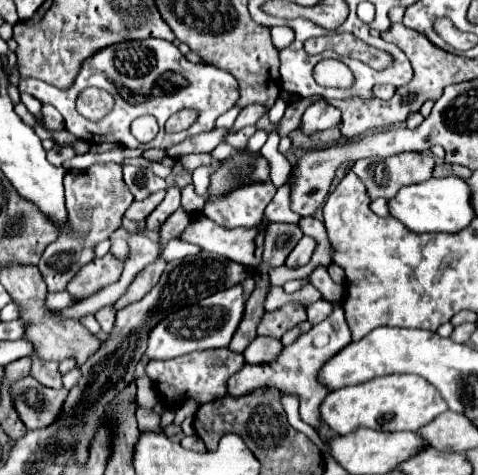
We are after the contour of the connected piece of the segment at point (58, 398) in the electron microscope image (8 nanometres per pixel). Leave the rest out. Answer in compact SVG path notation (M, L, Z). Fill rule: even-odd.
M22 377L10 387L12 405L28 429L38 429L50 425L60 413L62 399L66 399L66 389L48 389L32 377Z

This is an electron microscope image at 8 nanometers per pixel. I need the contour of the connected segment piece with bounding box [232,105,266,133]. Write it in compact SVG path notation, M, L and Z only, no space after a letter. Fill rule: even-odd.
M248 105L248 107L244 107L244 109L240 111L236 123L232 125L232 133L234 133L234 131L240 131L240 129L246 127L246 125L256 125L256 121L264 115L264 111L266 111L266 109L264 109L262 105Z

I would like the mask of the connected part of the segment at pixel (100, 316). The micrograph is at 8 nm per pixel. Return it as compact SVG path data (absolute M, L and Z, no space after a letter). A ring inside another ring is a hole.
M106 305L106 307L102 307L102 309L96 313L96 321L100 323L104 335L110 333L110 329L112 329L112 325L114 325L114 317L116 317L116 309L114 309L112 305Z

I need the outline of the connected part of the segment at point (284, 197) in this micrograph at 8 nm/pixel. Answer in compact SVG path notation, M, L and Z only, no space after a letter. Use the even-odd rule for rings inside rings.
M286 185L278 189L270 207L266 207L266 219L272 223L298 223L300 217L290 209L290 189Z

